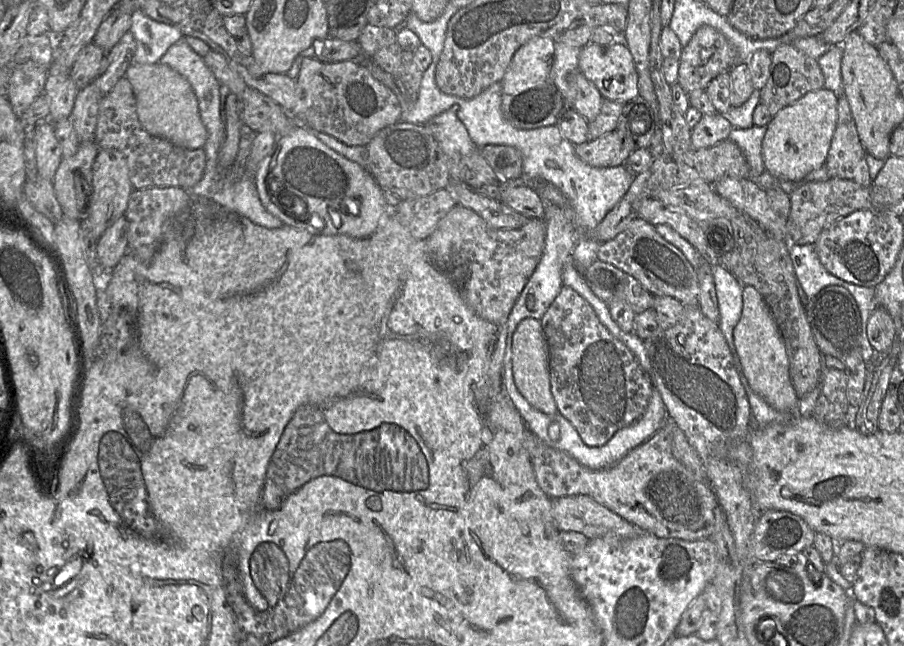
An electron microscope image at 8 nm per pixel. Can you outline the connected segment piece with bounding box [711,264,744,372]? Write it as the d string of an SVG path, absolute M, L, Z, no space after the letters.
M712 264L711 272L718 300L718 324L728 344L734 365L738 372L741 372L741 362L734 345L733 330L742 313L744 285L722 265Z

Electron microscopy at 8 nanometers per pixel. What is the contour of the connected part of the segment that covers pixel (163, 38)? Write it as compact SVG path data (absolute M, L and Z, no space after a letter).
M141 10L131 14L129 31L136 42L133 62L138 64L158 63L169 47L184 37L175 26L156 21Z

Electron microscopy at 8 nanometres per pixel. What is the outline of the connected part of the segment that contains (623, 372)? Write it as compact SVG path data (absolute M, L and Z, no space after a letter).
M563 284L541 319L541 325L549 347L551 392L558 412L573 425L586 445L604 445L617 431L631 425L644 414L653 388L649 374L628 347L599 321L592 306L583 297Z

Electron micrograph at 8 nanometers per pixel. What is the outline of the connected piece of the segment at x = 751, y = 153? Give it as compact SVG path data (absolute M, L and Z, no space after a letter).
M752 126L747 129L732 128L728 139L741 149L749 165L749 179L756 181L765 170L762 143L767 126Z

